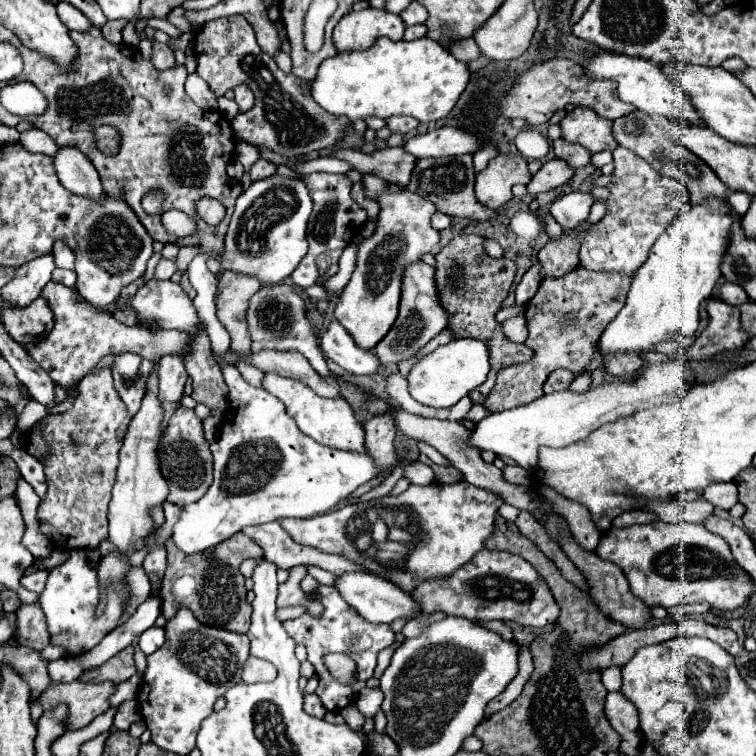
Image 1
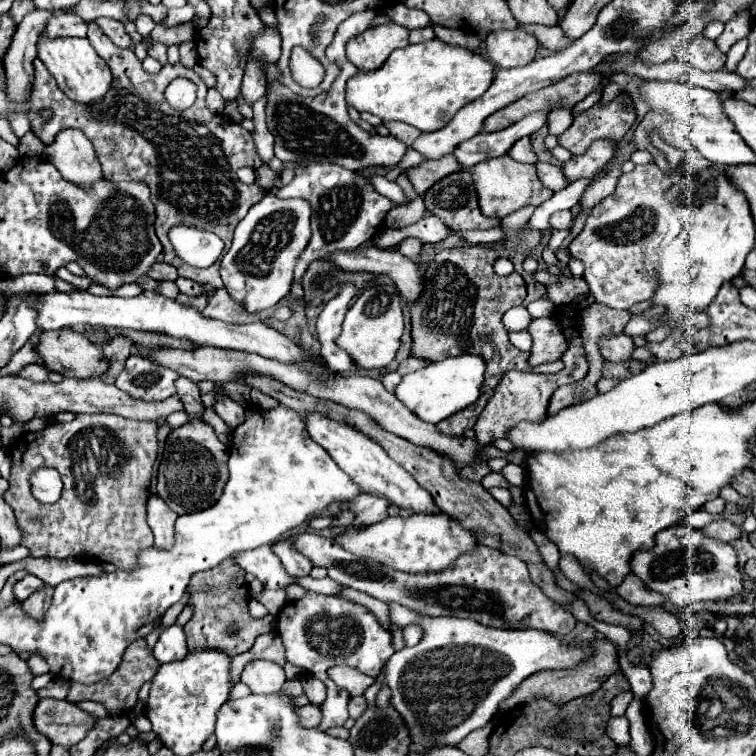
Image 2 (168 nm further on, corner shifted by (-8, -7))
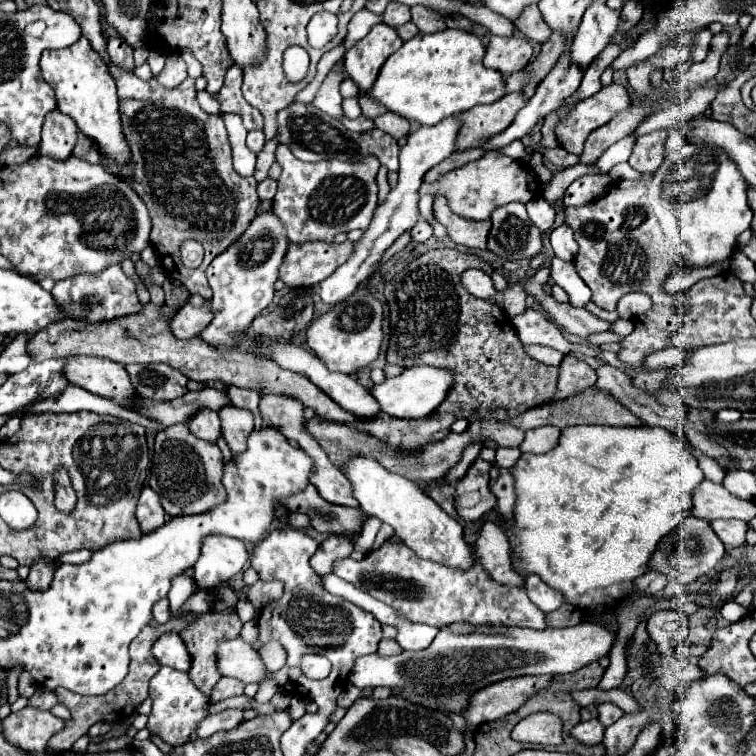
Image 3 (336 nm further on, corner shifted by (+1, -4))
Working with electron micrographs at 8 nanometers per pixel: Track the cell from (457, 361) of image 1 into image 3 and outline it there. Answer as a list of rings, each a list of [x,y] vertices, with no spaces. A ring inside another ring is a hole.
[[[413,366],[403,370],[395,378],[387,378],[383,384],[371,388],[373,398],[381,404],[381,410],[393,418],[425,418],[429,416],[447,396],[453,384],[453,372],[433,366]]]

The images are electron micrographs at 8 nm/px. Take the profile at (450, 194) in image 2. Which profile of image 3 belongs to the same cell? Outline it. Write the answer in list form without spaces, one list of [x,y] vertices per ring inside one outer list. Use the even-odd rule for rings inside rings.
[[[435,196],[435,218],[447,228],[447,236],[461,246],[487,250],[487,234],[491,228],[491,222],[475,222],[475,220],[463,220],[457,214],[451,212],[447,206],[447,200],[443,196]]]

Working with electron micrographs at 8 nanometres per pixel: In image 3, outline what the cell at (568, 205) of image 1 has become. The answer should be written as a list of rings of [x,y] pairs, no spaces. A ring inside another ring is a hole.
[[[535,198],[527,202],[527,212],[531,222],[539,228],[539,232],[547,232],[555,220],[555,210],[549,206],[545,198]]]

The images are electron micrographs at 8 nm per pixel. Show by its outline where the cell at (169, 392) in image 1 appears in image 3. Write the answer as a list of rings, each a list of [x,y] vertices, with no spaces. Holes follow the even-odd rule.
[[[201,410],[197,416],[193,416],[189,420],[187,426],[195,436],[199,436],[201,440],[207,440],[207,442],[217,442],[217,438],[221,436],[221,420],[219,420],[217,412]]]

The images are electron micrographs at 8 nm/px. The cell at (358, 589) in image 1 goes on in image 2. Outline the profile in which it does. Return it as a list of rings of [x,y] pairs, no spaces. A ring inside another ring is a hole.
[[[388,603],[388,611],[390,623],[396,627],[420,625],[420,629],[424,629],[422,641],[418,645],[396,651],[386,665],[386,679],[392,691],[390,705],[400,713],[404,725],[408,725],[412,743],[420,745],[422,749],[444,745],[456,747],[468,733],[484,727],[496,715],[500,703],[504,703],[504,699],[508,699],[524,679],[542,669],[574,667],[590,653],[586,647],[566,647],[566,643],[538,629],[496,629],[484,627],[474,619],[426,617],[400,603]]]

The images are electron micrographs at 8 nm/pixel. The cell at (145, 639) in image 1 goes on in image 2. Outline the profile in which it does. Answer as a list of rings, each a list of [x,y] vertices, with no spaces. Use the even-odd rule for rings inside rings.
[[[170,625],[170,627],[166,627],[166,629],[160,633],[158,643],[154,645],[154,657],[156,657],[160,663],[170,663],[170,661],[182,659],[186,653],[188,653],[186,637],[184,637],[184,631],[182,631],[180,625]]]

